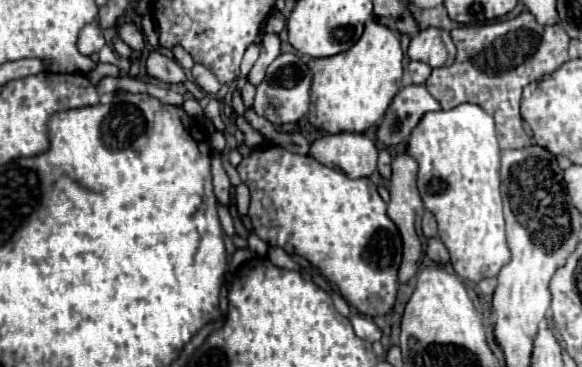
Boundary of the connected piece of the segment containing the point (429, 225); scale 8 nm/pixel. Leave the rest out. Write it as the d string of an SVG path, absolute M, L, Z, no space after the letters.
M425 210L425 214L423 214L421 228L423 228L423 234L425 234L425 238L437 236L437 222L435 222L435 216L433 216L429 210Z

